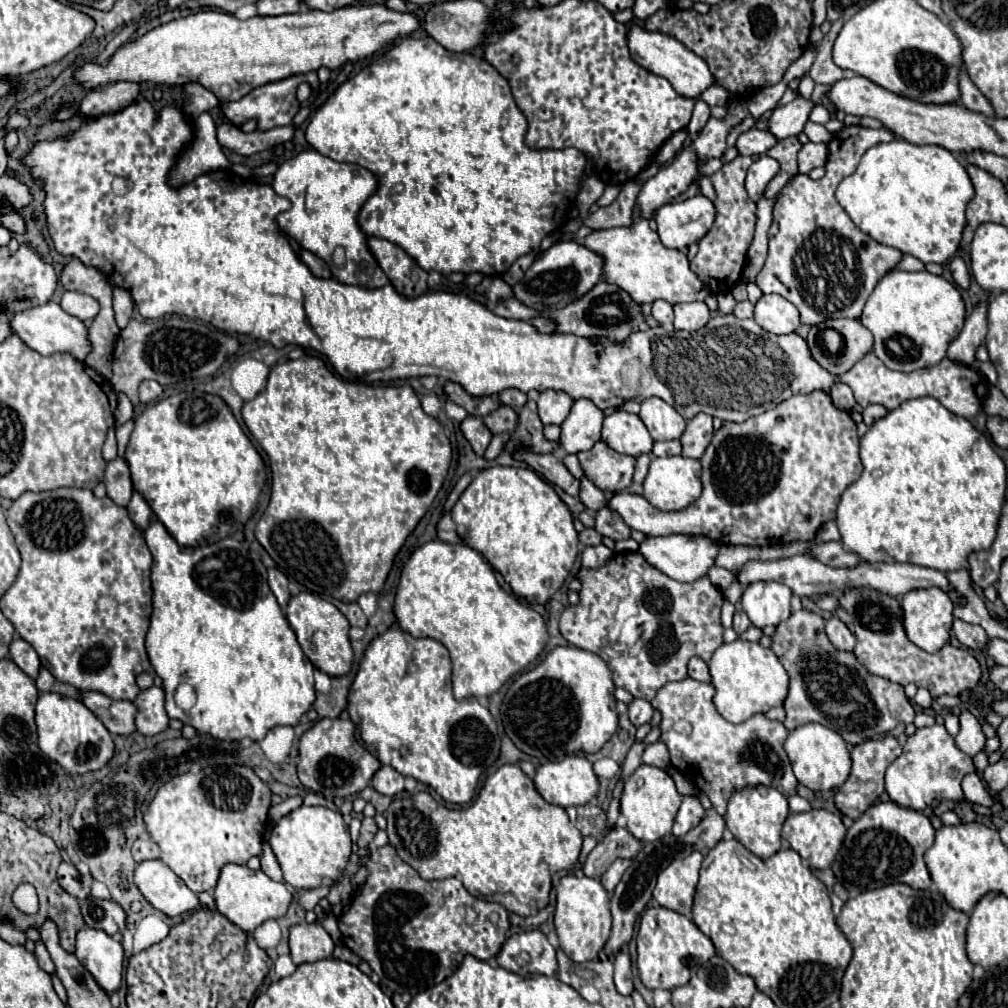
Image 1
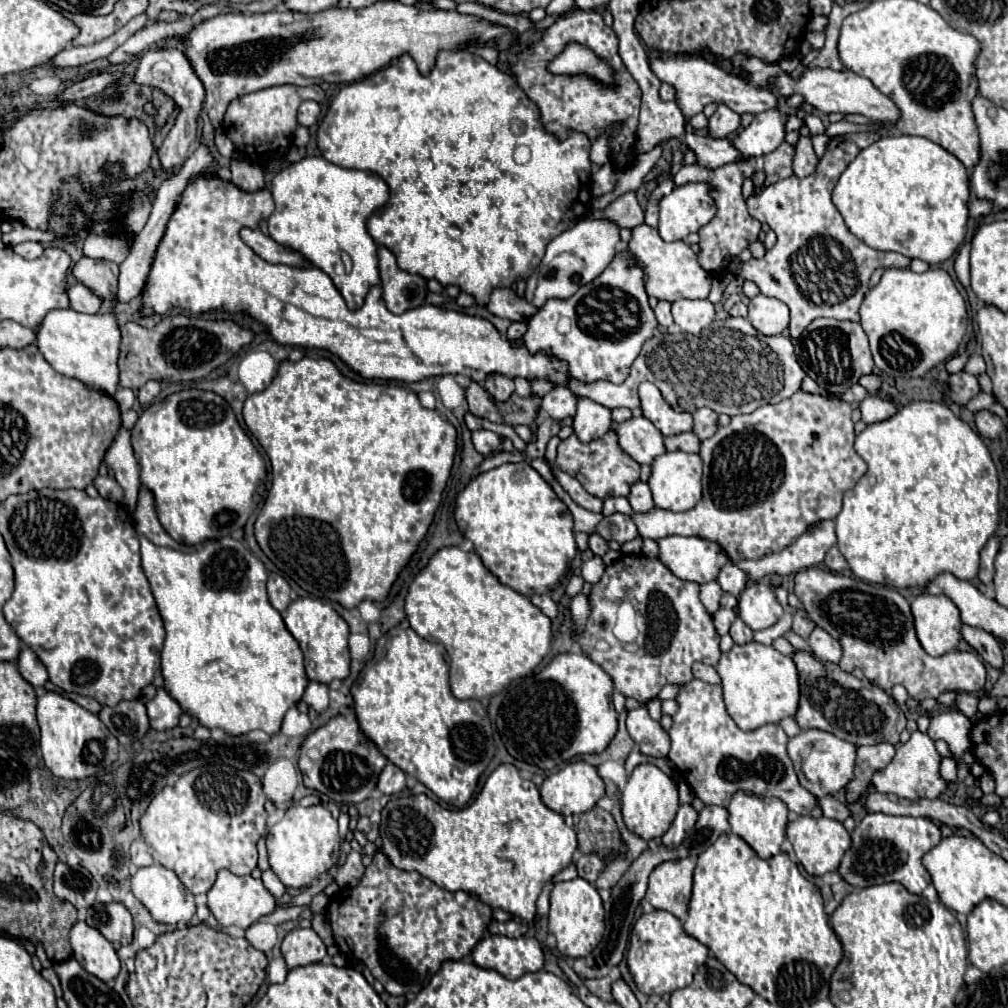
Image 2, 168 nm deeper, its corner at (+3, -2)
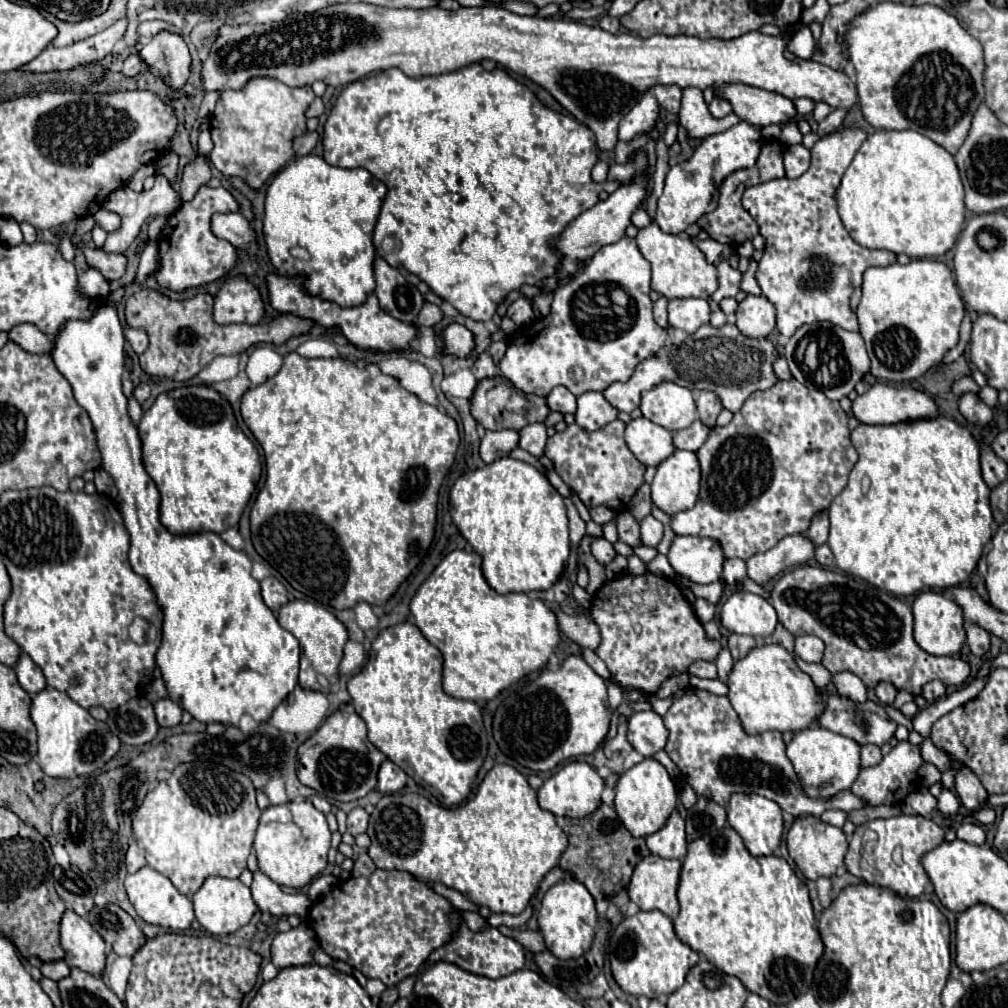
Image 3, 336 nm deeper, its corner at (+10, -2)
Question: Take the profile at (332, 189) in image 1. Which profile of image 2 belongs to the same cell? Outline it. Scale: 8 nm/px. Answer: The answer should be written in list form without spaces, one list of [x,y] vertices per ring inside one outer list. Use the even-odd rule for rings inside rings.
[[[305,157],[279,171],[272,181],[271,193],[275,211],[269,217],[269,235],[279,245],[285,245],[309,259],[313,267],[325,271],[351,311],[359,309],[367,291],[379,285],[377,243],[367,233],[367,219],[389,199],[387,183],[371,171],[343,169],[323,157]],[[341,251],[353,259],[353,271],[345,273]]]

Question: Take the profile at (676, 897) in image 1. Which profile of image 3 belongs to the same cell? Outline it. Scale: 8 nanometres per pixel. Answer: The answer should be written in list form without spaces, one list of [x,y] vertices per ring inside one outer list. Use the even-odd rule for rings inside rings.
[[[658,855],[644,857],[632,875],[628,895],[642,911],[662,911],[666,917],[678,915],[678,883],[680,883],[680,859],[664,859]]]

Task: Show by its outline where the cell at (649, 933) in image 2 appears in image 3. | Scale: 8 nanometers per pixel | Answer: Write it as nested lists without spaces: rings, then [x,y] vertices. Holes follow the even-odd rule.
[[[640,911],[634,917],[626,917],[610,935],[610,965],[616,983],[630,995],[646,995],[654,999],[658,995],[670,995],[682,987],[686,973],[698,963],[698,953],[682,943],[672,927],[672,921],[660,911]]]

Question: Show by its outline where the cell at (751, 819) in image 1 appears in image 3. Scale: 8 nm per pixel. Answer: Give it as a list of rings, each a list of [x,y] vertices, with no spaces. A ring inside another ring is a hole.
[[[734,793],[730,797],[728,803],[728,823],[730,827],[742,837],[746,849],[750,851],[750,855],[760,857],[760,855],[772,855],[774,849],[780,845],[782,841],[782,831],[784,831],[784,823],[782,823],[782,809],[770,801],[764,799],[760,795],[746,795],[746,793]]]

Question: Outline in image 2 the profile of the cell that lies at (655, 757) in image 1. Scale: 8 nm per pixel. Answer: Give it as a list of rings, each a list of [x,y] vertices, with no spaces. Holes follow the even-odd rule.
[[[643,705],[627,713],[627,731],[643,755],[665,757],[669,753],[669,733],[659,721],[649,717],[649,711]]]

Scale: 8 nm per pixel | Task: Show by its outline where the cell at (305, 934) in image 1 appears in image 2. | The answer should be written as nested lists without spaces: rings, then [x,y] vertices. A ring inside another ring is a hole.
[[[297,927],[289,931],[281,943],[281,953],[287,963],[287,969],[319,963],[327,957],[327,949],[319,935],[313,929]]]

